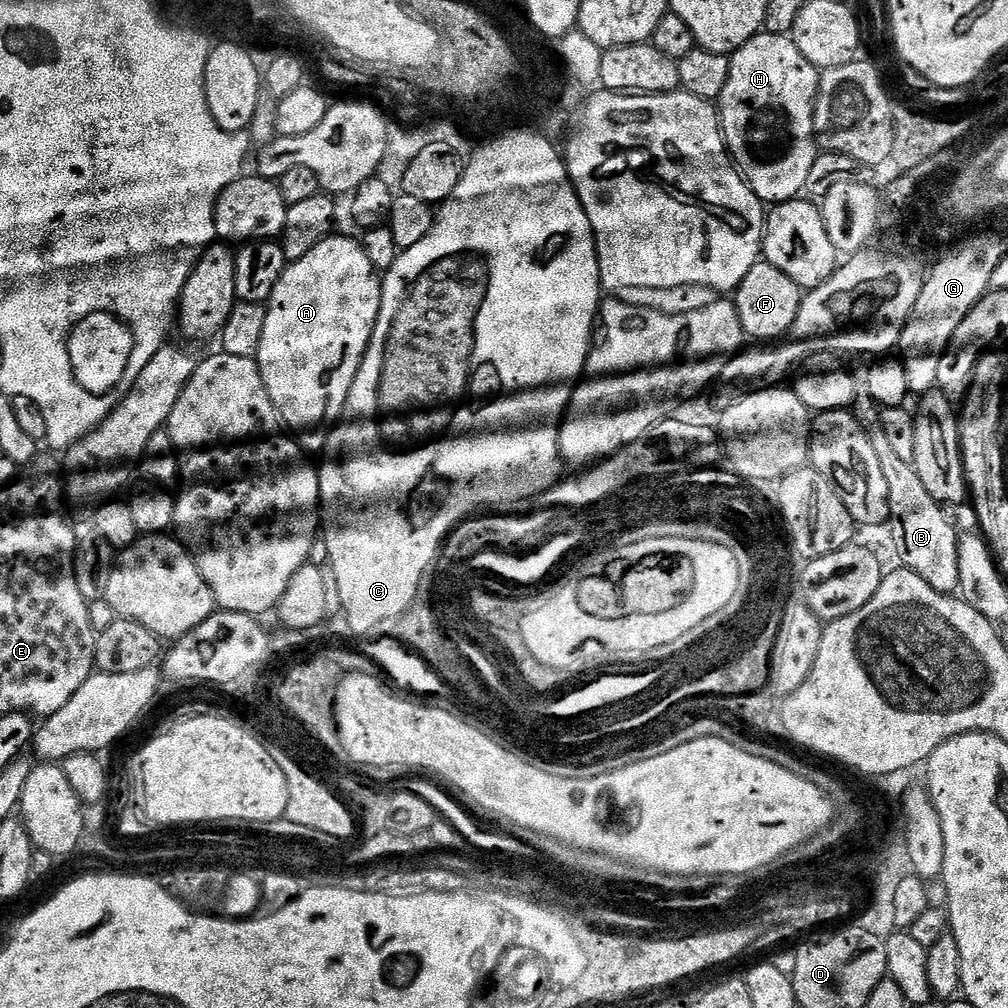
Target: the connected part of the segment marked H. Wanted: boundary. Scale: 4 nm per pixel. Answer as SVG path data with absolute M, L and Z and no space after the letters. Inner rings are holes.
M761 31L751 36L737 52L731 53L730 78L718 101L720 129L724 131L724 143L728 146L729 156L748 181L752 193L765 205L785 204L787 200L797 199L804 192L810 166L814 166L818 155L818 145L814 139L814 114L819 89L820 72L805 58L802 50L798 50L791 35L779 36ZM772 116L778 123L784 124L788 140L780 140L779 134L772 132Z

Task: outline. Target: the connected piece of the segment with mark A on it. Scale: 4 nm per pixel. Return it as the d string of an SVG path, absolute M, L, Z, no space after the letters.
M339 234L327 236L310 250L310 254L306 254L306 258L291 261L284 269L278 286L274 286L274 294L268 299L262 346L254 359L260 366L270 402L287 427L289 424L300 432L308 432L323 424L335 425L345 415L348 395L368 352L368 343L372 340L380 313L381 287L381 277L370 258L366 258L363 243Z

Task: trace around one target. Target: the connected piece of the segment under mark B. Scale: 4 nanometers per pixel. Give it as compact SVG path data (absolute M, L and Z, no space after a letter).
M866 390L859 391L852 407L857 422L863 426L870 438L874 454L881 463L885 475L888 494L889 524L901 553L905 568L918 574L930 584L932 589L944 595L951 595L959 589L958 552L959 533L950 524L945 509L937 503L926 486L923 485L916 469L895 455L880 426L879 405Z

